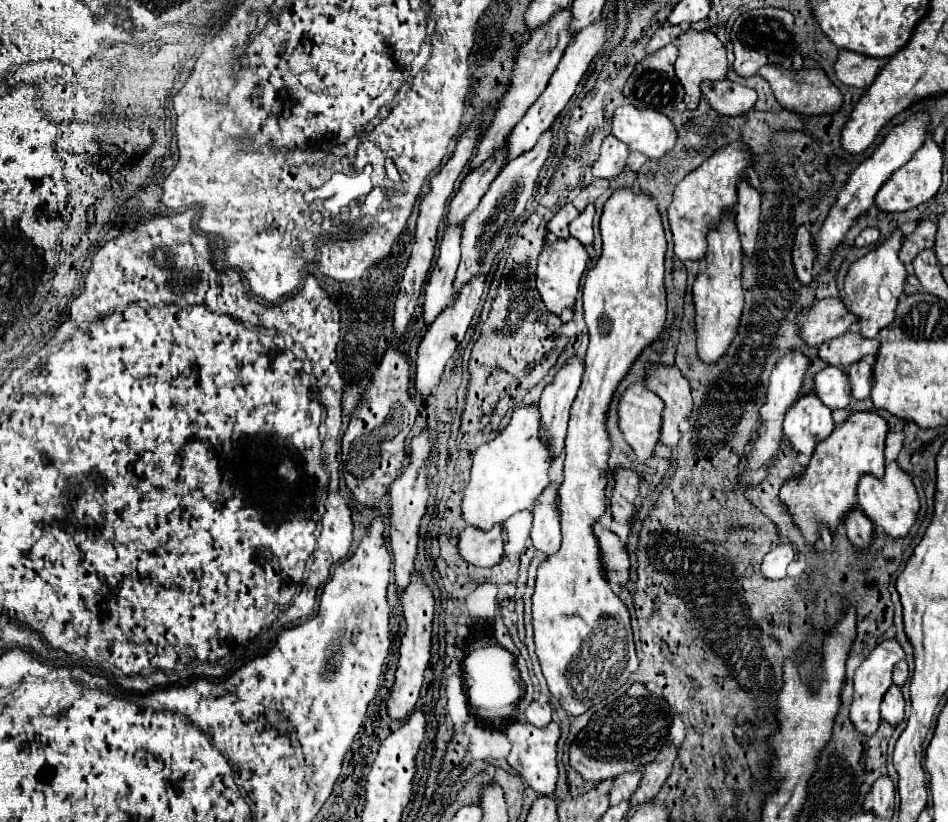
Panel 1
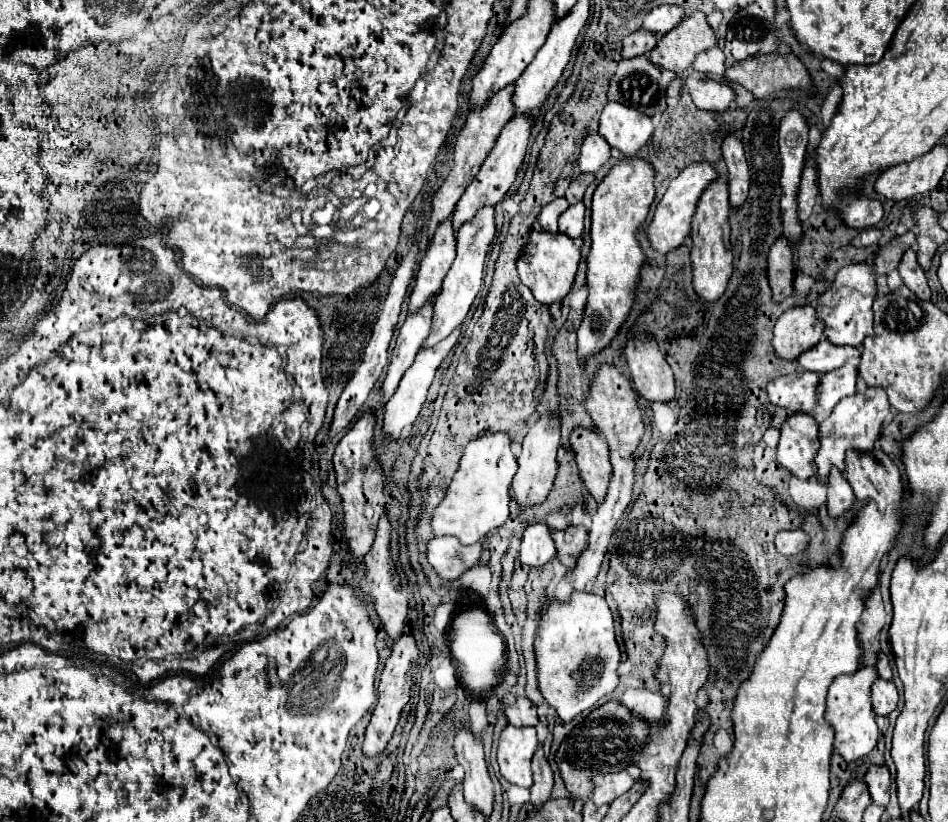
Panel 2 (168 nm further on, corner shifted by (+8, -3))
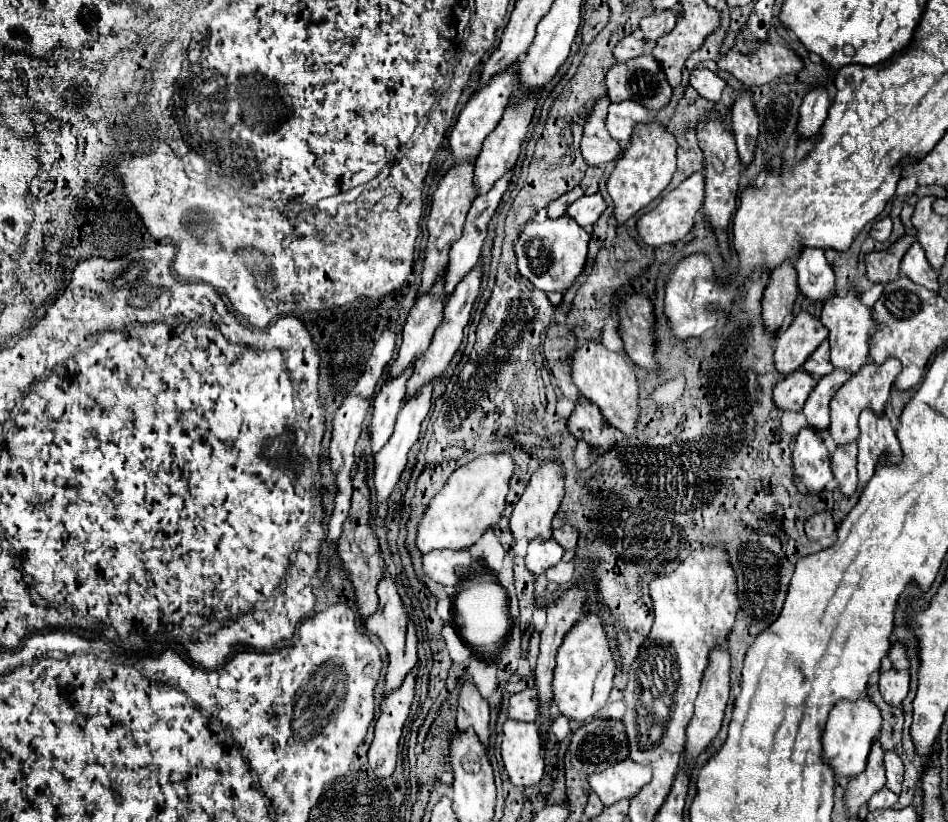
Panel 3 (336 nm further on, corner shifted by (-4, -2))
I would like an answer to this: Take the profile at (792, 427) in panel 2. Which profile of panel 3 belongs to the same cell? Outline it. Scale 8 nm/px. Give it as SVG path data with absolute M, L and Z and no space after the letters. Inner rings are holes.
M803 427L793 449L793 469L801 475L809 493L819 493L833 479L831 455L817 429Z

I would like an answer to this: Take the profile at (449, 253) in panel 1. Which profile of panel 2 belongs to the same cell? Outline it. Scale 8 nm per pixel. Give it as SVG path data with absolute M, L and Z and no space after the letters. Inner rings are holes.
M429 302L429 306L425 306L425 310L421 310L421 314L413 314L413 318L407 318L405 324L401 326L399 336L397 336L397 344L393 348L391 362L389 362L389 368L387 368L383 386L381 386L383 402L387 402L395 394L399 380L403 378L405 370L413 364L415 354L421 348L421 342L429 334L431 314L433 314L433 302Z

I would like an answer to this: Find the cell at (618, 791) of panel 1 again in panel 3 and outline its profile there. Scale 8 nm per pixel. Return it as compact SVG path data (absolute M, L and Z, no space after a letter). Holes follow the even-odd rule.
M631 759L589 775L589 785L599 795L603 805L613 805L621 799L635 797L647 781L651 781L649 767L643 767Z

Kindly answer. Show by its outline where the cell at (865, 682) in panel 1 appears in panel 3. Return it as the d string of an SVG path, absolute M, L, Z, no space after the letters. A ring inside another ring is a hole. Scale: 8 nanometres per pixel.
M867 695L859 697L857 701L839 701L831 709L821 743L823 743L825 763L835 769L835 777L837 779L855 777L855 775L859 775L865 769L871 745L881 735L881 725L883 725L881 709Z

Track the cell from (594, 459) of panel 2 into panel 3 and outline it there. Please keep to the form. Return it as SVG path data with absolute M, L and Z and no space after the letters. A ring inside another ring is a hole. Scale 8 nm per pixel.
M587 399L577 401L575 411L569 417L569 431L599 453L607 453L617 443L615 429L603 419L597 405Z

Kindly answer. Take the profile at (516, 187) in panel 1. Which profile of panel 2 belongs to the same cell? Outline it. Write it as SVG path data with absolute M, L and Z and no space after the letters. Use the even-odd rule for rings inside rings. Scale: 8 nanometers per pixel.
M485 208L481 210L481 214L477 214L477 218L473 218L473 222L467 222L459 232L457 232L457 256L453 266L449 268L443 288L439 292L439 296L435 298L433 304L433 318L431 318L431 332L425 338L421 350L435 346L437 342L441 342L443 338L447 338L457 326L463 324L471 302L475 300L481 282L483 282L483 264L485 264L485 254L489 250L489 244L495 240L495 220L493 220L493 208Z

